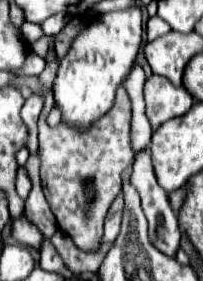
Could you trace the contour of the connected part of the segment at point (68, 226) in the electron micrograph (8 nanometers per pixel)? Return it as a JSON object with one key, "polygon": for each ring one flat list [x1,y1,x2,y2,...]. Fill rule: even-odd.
{"polygon":[[121,86,121,90,117,90,113,110,109,110,109,114,105,114,105,118,99,118,97,122,93,122,93,126,89,126,89,134,77,134,77,130,69,130,69,126,65,126,65,122,59,122,55,128,51,128,46,123,46,117,45,124,39,124,38,120,41,186,45,192,45,198,51,206,51,212,57,218,59,230,69,234,81,250,97,250,101,244,101,236,103,236,105,214,107,214,111,202,115,200,115,196,121,192,121,182,123,182,121,172,133,162,133,150,129,146,131,100,129,100,125,88]]}

